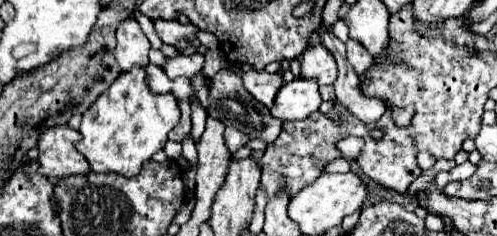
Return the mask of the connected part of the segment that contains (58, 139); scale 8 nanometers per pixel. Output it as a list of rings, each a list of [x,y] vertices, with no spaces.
[[[58,125],[48,129],[38,143],[40,155],[40,173],[50,177],[72,177],[80,173],[90,173],[90,163],[76,151],[76,143],[80,141],[80,133],[70,129],[68,125]]]

